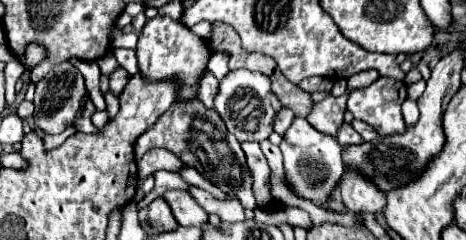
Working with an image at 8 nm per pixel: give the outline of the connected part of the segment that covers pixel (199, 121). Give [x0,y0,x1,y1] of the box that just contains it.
[135,102,257,208]

